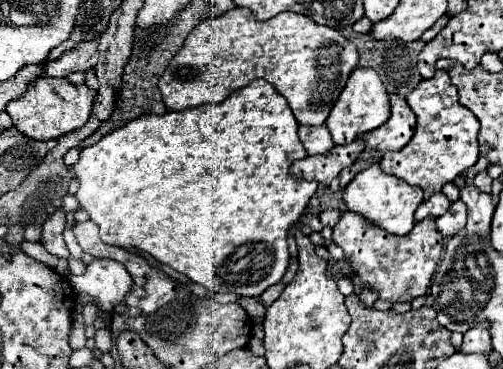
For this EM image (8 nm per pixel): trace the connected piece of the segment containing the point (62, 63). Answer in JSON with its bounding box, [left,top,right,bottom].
[37,41,97,77]

